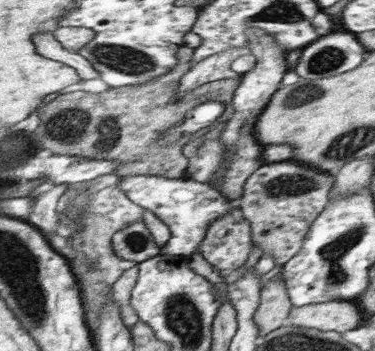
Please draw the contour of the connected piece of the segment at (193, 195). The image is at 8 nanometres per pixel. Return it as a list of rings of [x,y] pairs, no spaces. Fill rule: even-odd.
[[[132,174],[120,179],[119,186],[126,196],[153,212],[171,230],[170,240],[160,252],[165,256],[189,256],[198,252],[199,242],[205,238],[210,223],[221,215],[227,215],[227,211],[234,210],[235,204],[221,196],[215,188],[191,179],[169,179],[161,174]]]

